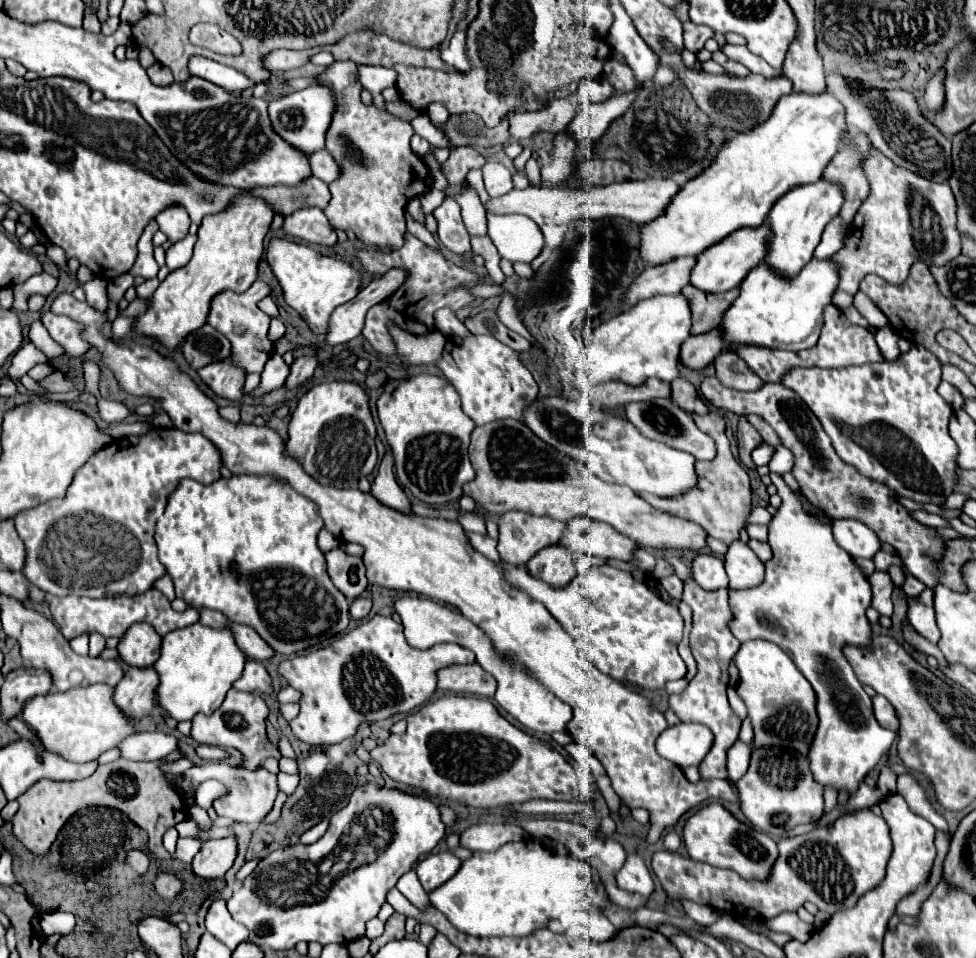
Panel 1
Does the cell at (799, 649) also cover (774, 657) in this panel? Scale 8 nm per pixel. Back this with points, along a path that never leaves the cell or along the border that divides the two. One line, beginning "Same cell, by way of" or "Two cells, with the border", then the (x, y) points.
Two cells, with the border (741, 643), (756, 639), (768, 640), (774, 642), (785, 654), (791, 657), (799, 672), (805, 676), (815, 691), (818, 716), (817, 727)

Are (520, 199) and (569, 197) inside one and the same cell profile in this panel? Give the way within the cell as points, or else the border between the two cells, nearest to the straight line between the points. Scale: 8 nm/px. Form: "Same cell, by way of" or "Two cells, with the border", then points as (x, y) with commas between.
Same cell, by way of (545, 203)

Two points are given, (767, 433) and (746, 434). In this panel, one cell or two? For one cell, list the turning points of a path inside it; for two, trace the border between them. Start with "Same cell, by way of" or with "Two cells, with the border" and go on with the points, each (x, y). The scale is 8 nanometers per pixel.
Two cells, with the border (746, 415), (746, 417), (750, 420), (750, 423), (754, 425), (754, 427), (759, 431), (762, 441)

